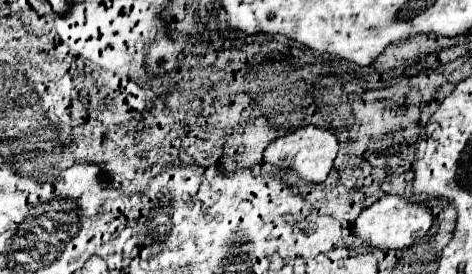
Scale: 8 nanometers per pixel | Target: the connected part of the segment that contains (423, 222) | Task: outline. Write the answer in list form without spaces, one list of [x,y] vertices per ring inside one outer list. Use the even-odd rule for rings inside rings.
[[[387,194],[359,214],[357,224],[355,224],[355,234],[361,240],[369,242],[373,248],[405,250],[415,242],[417,234],[425,236],[425,232],[431,228],[431,222],[433,222],[433,214],[425,204],[415,202],[415,200],[407,200],[403,196],[389,196]]]

